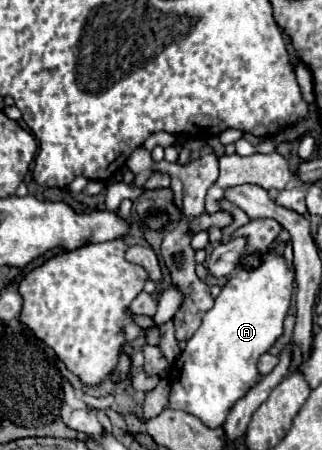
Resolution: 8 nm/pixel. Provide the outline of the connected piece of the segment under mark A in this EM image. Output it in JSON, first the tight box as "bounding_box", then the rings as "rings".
{"bounding_box":[168,251,294,427],"rings":[[[276,251],[262,253],[260,265],[254,269],[240,267],[222,287],[214,307],[204,315],[200,329],[174,362],[168,407],[198,417],[206,427],[220,427],[230,407],[260,381],[256,369],[258,357],[282,335],[292,291],[294,271]]]}

